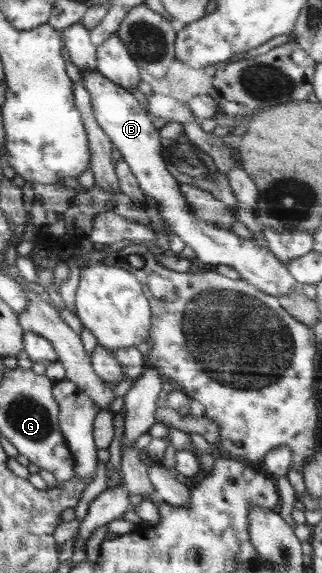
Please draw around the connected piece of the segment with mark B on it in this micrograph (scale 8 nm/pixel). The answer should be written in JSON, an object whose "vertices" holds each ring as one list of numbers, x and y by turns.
{"vertices":[[82,21,74,23,60,31,63,46,70,55,68,59,78,66,82,73,81,83,88,90,92,100,95,119,100,128,108,135,122,160,128,164,132,175,139,183,145,196,154,198,158,203,158,214,170,227,170,230,194,250,197,261,205,265,225,265,234,268,242,279,272,296,282,296,290,291,300,291,303,284,296,282,287,266,263,246,257,246,252,239,242,240,240,236,227,229,216,227,199,220,191,211,191,206,180,191,180,184,166,170,161,153,161,137,154,127,152,117,140,102,124,87,107,79,96,67,96,47,89,37,89,30]]}

